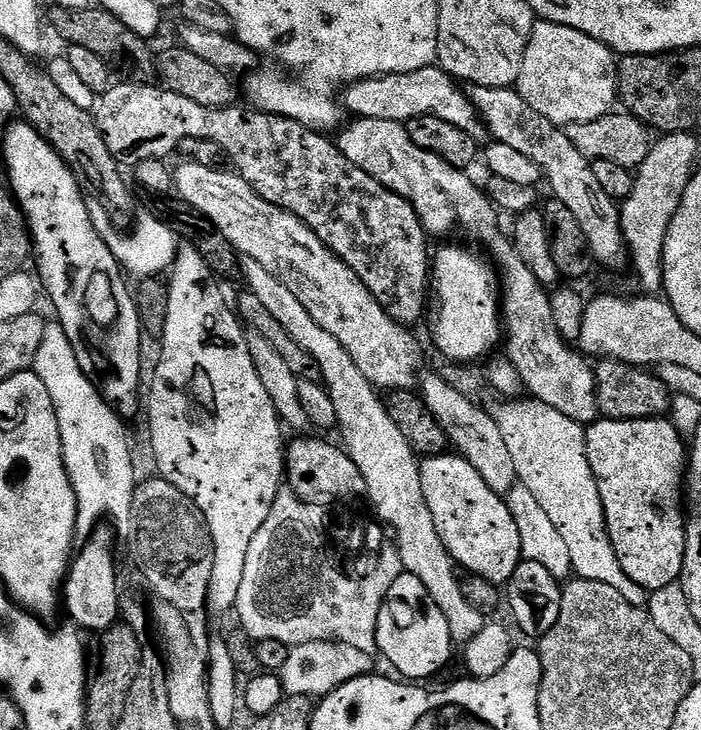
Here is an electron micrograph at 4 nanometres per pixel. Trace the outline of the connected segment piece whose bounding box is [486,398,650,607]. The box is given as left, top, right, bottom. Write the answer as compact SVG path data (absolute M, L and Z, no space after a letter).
M496 398L492 405L487 405L486 410L492 415L494 422L498 422L498 430L510 450L510 458L514 458L517 481L524 484L526 489L538 498L539 505L546 510L555 528L567 543L573 573L579 579L604 582L613 586L614 590L618 590L631 605L645 607L650 599L648 590L638 586L622 569L622 564L618 562L614 546L610 542L598 482L594 478L594 470L590 470L588 443L584 437L585 425L566 418L566 414L554 410L554 406L546 406L546 402L531 398Z

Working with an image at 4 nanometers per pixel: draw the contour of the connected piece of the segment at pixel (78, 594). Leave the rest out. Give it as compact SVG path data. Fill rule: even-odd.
M99 525L85 541L86 547L77 553L69 567L62 596L64 606L68 608L69 619L83 631L101 632L117 623L121 615L119 610L119 592L116 560L114 558L114 532L109 525Z

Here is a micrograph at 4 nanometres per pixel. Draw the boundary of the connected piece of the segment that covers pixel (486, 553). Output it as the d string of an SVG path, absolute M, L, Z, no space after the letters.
M459 454L429 456L421 463L420 473L426 506L430 506L430 514L434 514L434 526L438 526L438 534L452 559L465 572L478 574L497 586L507 585L514 570L522 563L518 527L508 509L507 499L490 490L482 474L478 474L478 470L474 470L474 466L470 466L470 462Z

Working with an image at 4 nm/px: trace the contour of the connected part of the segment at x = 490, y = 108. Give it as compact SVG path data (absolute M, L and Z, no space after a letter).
M515 87L511 88L477 88L471 89L472 105L484 121L487 133L497 144L505 144L513 150L519 150L540 168L540 175L549 182L553 197L574 214L583 234L586 235L588 249L597 264L604 264L610 270L628 268L630 257L624 235L621 230L621 207L612 200L606 190L599 185L590 160L579 153L578 148L570 142L565 129L550 118L542 118L530 102L520 97Z

